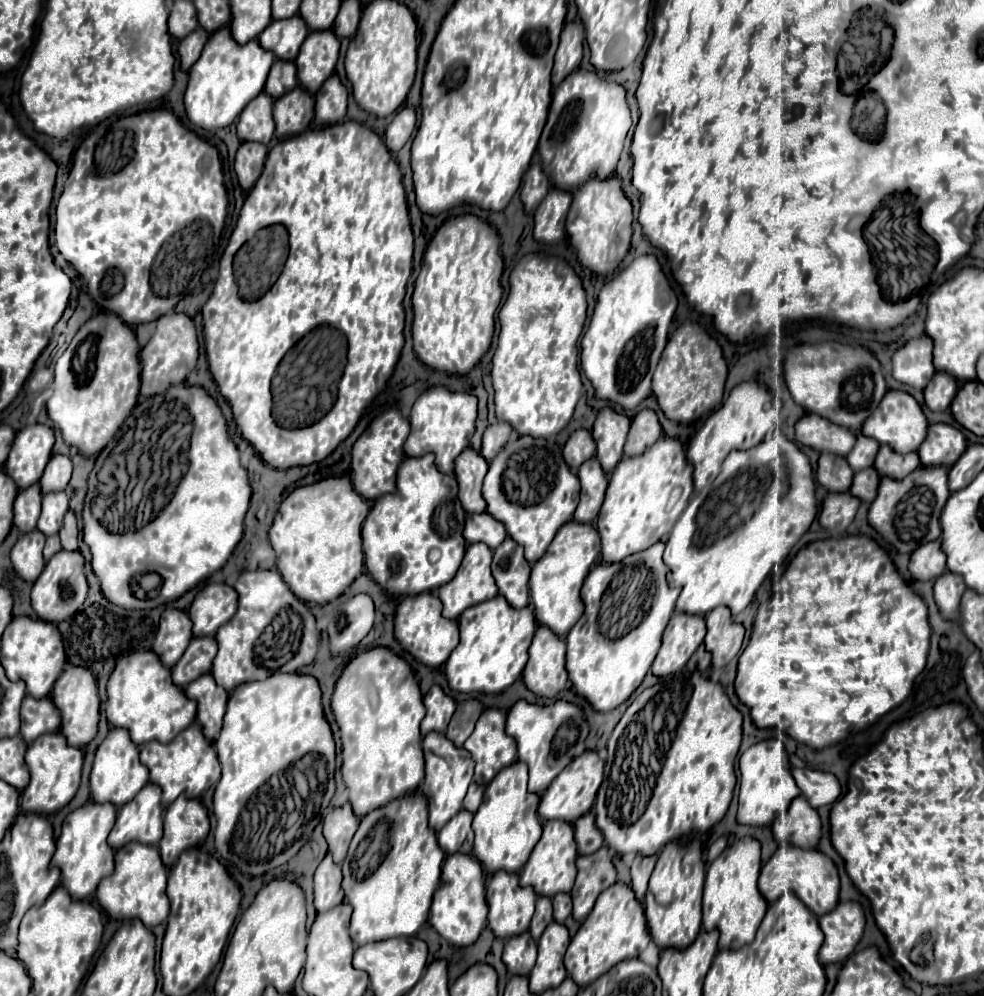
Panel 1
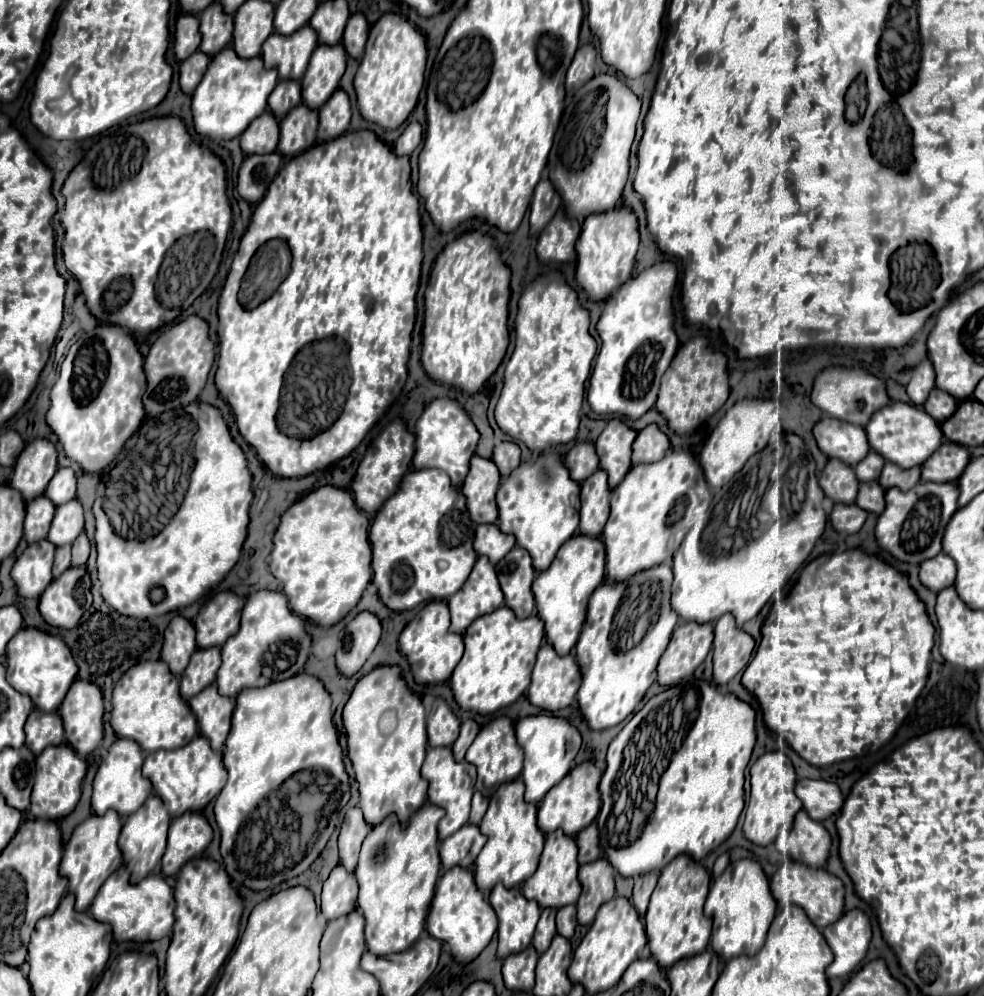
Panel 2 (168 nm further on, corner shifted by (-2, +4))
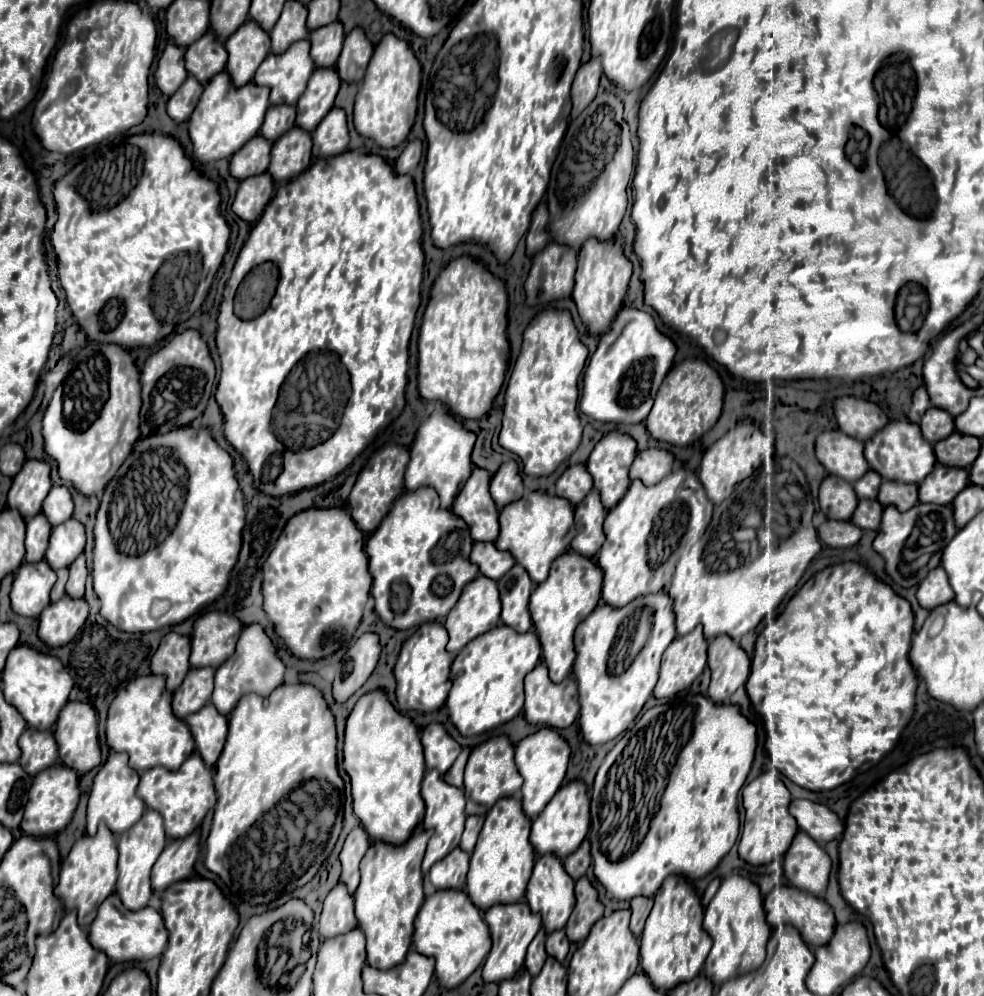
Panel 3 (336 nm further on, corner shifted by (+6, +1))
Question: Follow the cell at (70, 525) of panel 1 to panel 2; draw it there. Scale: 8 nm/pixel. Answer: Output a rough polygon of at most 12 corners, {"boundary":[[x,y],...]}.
{"boundary":[[82,533],[72,545],[72,567],[86,565],[90,543]]}

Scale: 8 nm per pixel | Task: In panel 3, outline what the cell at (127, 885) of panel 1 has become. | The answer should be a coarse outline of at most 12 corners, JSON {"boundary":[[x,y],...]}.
{"boundary":[[112,894],[88,940],[114,962],[150,960],[168,932],[158,910]]}

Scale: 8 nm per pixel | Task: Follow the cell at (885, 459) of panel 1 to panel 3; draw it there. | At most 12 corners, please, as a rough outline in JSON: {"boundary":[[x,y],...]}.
{"boundary":[[884,480],[878,492],[882,506],[908,510],[918,502],[916,484]]}

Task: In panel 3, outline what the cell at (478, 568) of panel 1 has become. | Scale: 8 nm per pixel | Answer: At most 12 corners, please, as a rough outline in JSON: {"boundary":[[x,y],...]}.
{"boundary":[[484,574],[464,586],[446,616],[448,652],[500,622],[494,580]]}

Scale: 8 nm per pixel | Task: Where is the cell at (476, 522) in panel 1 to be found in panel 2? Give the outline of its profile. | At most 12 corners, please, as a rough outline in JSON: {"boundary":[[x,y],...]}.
{"boundary":[[478,525],[474,549],[494,565],[516,545],[496,525]]}

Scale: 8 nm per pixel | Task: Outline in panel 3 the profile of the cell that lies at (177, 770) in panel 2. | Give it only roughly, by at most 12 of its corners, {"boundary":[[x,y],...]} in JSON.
{"boundary":[[192,752],[176,772],[142,772],[138,796],[184,838],[216,804],[214,774]]}

